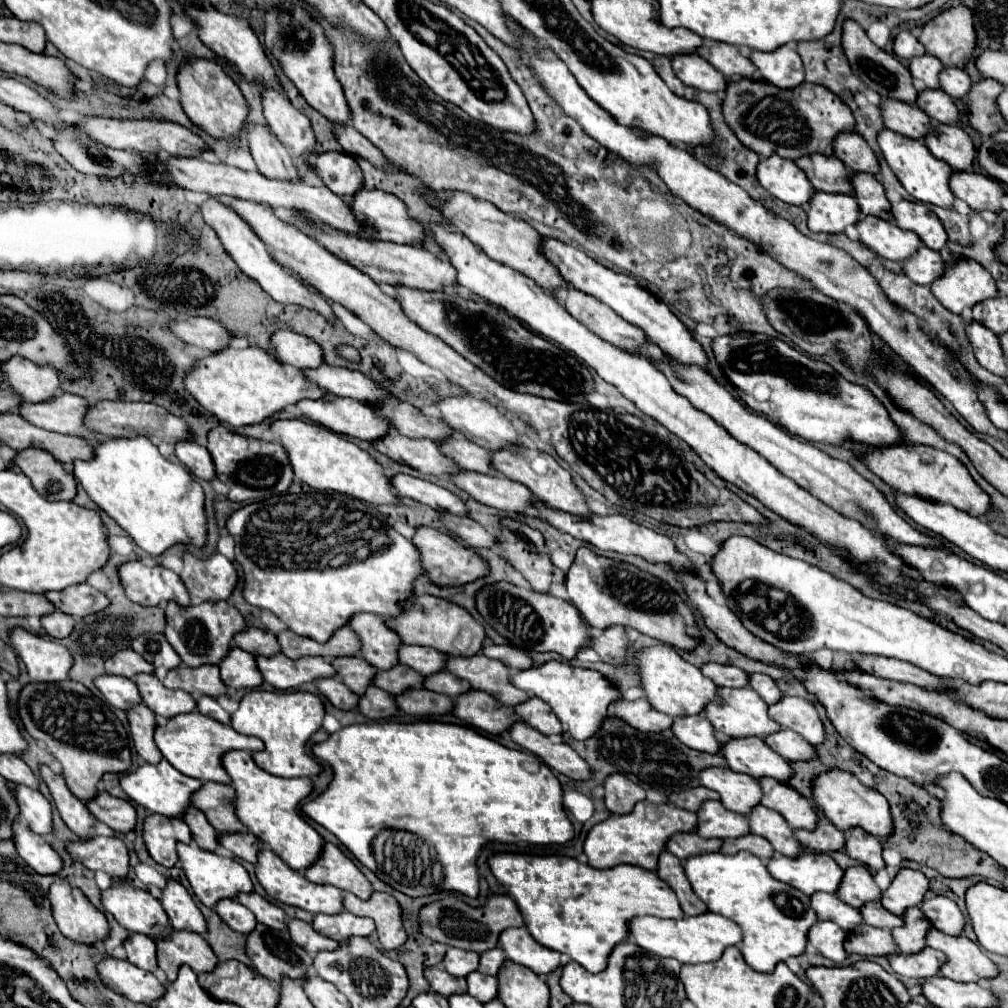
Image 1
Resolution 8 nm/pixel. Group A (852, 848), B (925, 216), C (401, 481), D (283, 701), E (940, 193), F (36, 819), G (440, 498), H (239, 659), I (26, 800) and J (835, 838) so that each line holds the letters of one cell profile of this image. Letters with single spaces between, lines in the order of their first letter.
A
B
C G
D
E
F I
H
J

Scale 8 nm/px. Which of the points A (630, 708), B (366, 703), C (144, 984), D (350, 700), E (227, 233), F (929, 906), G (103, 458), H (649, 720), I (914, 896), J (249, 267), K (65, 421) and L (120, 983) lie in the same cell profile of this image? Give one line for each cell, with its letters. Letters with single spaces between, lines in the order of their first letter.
A H
B
C L
D
E J
F
G
I
K

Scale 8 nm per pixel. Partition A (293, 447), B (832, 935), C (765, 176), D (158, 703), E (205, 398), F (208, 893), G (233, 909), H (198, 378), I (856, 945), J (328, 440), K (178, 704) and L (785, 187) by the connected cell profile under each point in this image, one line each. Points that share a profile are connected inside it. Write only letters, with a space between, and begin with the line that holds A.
A J
B
C L
D K
E H
F
G
I

